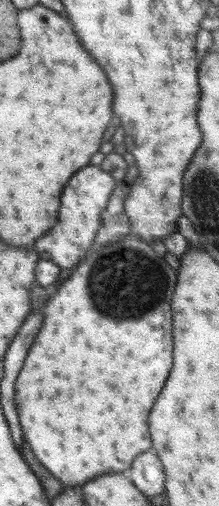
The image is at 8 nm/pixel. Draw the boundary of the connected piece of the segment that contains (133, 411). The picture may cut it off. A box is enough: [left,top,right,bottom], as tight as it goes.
[16,236,177,487]

